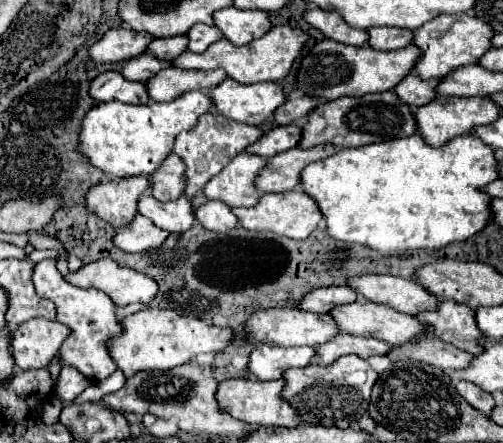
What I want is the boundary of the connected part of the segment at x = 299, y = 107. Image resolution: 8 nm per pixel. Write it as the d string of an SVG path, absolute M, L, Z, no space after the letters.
M299 97L299 99L291 99L285 101L281 107L277 107L277 113L273 115L273 123L275 125L291 125L291 123L299 123L307 117L307 113L317 105L317 99L311 97Z

